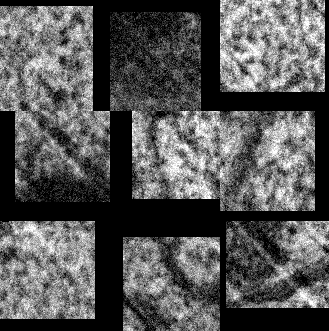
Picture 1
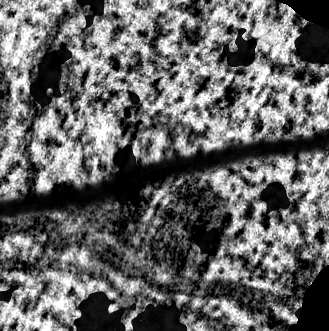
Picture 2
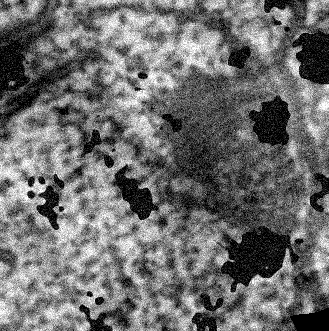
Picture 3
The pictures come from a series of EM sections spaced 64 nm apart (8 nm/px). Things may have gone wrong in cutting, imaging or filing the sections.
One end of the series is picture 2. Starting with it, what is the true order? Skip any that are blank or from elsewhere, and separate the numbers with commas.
2, 1, 3

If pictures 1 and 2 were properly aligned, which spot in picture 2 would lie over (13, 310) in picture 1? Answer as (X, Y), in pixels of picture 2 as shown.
(171, 82)

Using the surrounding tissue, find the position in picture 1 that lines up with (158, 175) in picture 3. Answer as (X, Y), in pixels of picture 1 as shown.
(65, 136)

